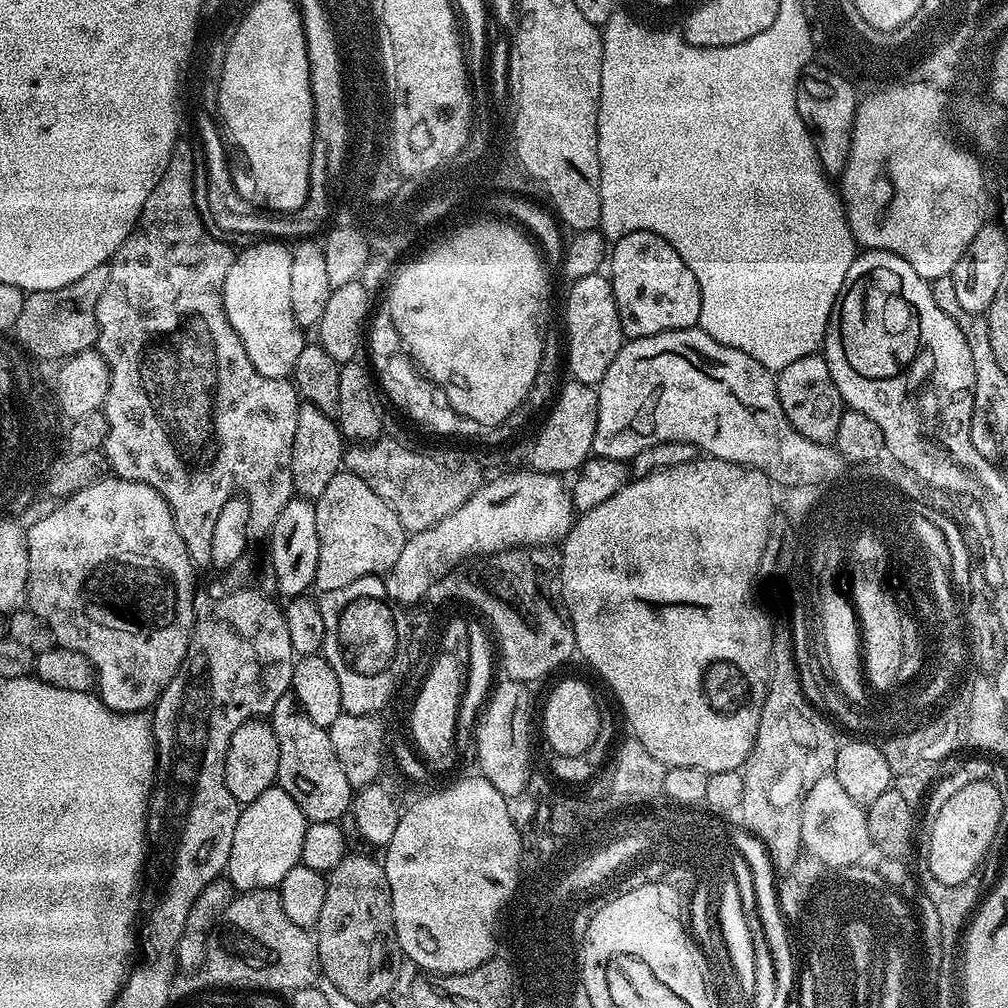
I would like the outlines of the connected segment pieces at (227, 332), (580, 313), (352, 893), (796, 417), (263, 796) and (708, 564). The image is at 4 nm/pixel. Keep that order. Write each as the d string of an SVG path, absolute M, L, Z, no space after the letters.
M181 142L174 147L175 155L172 156L171 167L165 178L158 180L158 186L150 190L150 198L146 198L146 206L142 206L142 214L138 222L130 230L130 234L122 242L122 246L112 255L107 265L110 270L110 282L106 282L106 290L102 290L102 298L96 307L96 317L100 333L96 339L96 348L100 357L108 364L110 374L110 386L104 399L103 413L108 423L108 433L104 439L102 449L103 459L113 473L121 480L137 480L158 493L168 503L172 511L172 517L176 520L178 532L182 534L182 540L186 542L186 548L190 554L193 565L206 566L212 564L211 539L214 533L214 524L228 499L239 490L246 497L253 509L269 508L270 512L264 512L260 520L264 526L271 525L273 514L281 512L286 502L293 499L292 491L292 451L294 450L294 430L298 427L298 410L302 403L302 397L296 391L296 385L288 378L270 378L264 376L250 362L250 354L246 354L246 346L242 346L242 338L230 326L228 315L224 309L224 283L226 274L230 274L230 266L234 259L234 251L224 240L215 236L217 233L204 225L200 217L200 208L196 205L196 164L198 168L198 156L192 153L191 143Z
M597 274L571 281L568 292L568 368L571 379L581 380L584 384L596 386L606 374L610 364L618 355L626 337L620 328L620 315L614 302L612 281L607 275Z
M349 854L344 857L342 862L338 862L338 866L334 866L334 870L327 873L326 879L328 882L326 886L326 902L322 906L322 914L318 914L318 922L314 929L317 954L319 956L319 971L323 976L328 978L330 982L334 982L334 986L336 986L346 998L352 999L353 1002L359 1006L370 1006L375 1000L385 999L385 997L389 995L388 991L392 988L392 948L394 952L396 927L394 926L394 914L392 913L390 882L386 878L383 863L381 863L379 859L371 860L368 856L355 856L355 854Z
M813 354L806 358L798 358L798 362L790 362L776 376L778 402L782 402L782 410L786 418L806 438L819 444L831 445L836 439L838 422L846 410L840 399L838 386L834 386L834 378L830 378L830 370L826 366L823 355Z
M279 786L264 789L254 802L243 805L226 869L226 877L235 891L243 893L279 886L282 878L286 878L293 866L300 863L302 838L308 826L309 821L304 819L298 802L294 802L294 798Z
M701 458L695 464L687 464L686 466L678 466L670 470L662 470L650 474L641 480L633 479L625 484L622 490L618 490L618 494L614 494L614 498L606 498L606 502L602 502L602 506L594 506L594 510L583 513L573 523L572 529L562 541L564 553L558 556L558 589L560 588L560 596L564 599L563 611L566 613L567 619L570 621L570 627L574 638L576 639L576 652L584 655L584 660L612 687L614 695L620 699L620 708L624 711L624 716L628 719L628 724L632 727L631 735L639 740L642 746L650 752L658 760L669 769L678 767L700 768L709 774L721 772L722 770L737 770L747 761L756 735L758 734L758 722L762 714L762 702L768 693L768 677L770 675L770 661L772 658L772 630L773 625L768 624L768 616L765 612L757 609L753 600L749 597L748 587L751 587L752 574L755 572L756 560L761 558L764 545L764 524L766 522L766 514L770 512L774 506L774 497L772 498L772 488L769 477L764 476L756 468L745 468L743 464L731 464L725 460L713 460L711 458Z

